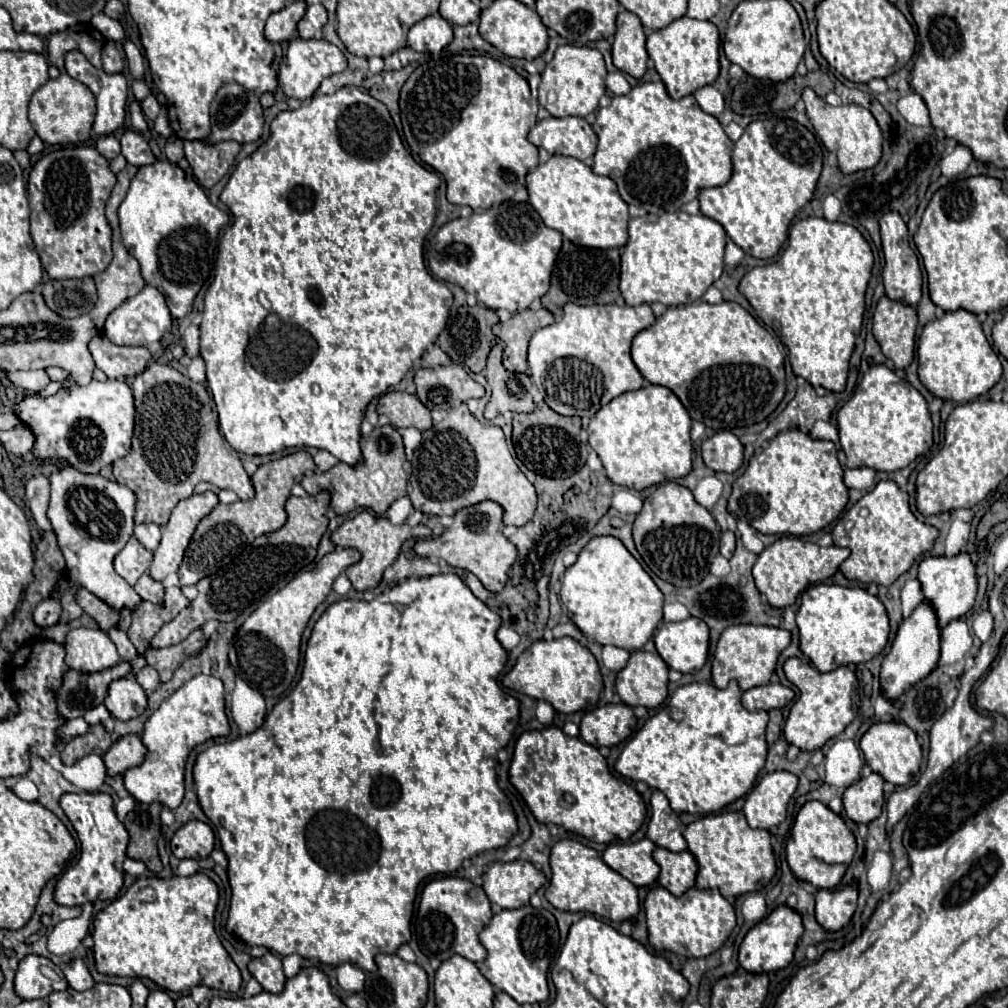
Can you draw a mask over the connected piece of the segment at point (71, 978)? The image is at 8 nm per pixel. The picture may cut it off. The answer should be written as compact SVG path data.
M83 959L69 961L65 965L65 969L63 969L63 975L65 975L69 987L71 989L77 989L77 991L85 991L85 989L91 989L95 985L95 981L93 981L89 969L85 967Z

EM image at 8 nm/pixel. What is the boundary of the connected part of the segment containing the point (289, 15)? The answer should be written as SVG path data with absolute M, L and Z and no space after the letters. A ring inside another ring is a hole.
M291 1L287 7L273 13L265 25L265 37L277 43L291 39L291 35L297 29L299 19L305 15L305 9L307 9L305 1Z

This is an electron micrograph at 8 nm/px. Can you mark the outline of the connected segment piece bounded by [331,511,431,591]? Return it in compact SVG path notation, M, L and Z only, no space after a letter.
M361 511L357 517L349 519L341 527L337 527L331 533L331 541L337 547L353 547L353 549L357 549L361 553L361 561L355 563L355 565L351 565L351 567L347 567L345 575L351 581L351 585L353 585L355 591L367 591L367 589L375 589L377 587L377 583L381 581L381 575L383 575L385 567L389 567L397 559L403 541L407 541L411 537L425 539L429 535L431 535L431 529L425 527L425 525L417 525L417 527L409 527L405 523L403 525L393 525L387 517L373 515L369 511Z

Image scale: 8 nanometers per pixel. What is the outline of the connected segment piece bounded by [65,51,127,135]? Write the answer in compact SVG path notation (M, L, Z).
M71 51L65 57L67 73L87 85L97 99L97 113L93 131L97 135L109 135L125 121L127 83L123 73L105 73L105 69L93 67L79 51Z

